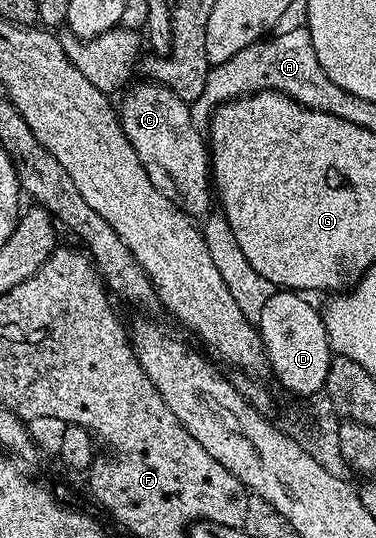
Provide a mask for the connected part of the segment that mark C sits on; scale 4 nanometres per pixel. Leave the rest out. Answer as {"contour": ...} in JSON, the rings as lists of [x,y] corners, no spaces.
{"contour":[[[151,79],[143,83],[145,85],[133,84],[123,94],[120,105],[118,101],[122,131],[134,151],[138,151],[138,159],[142,167],[146,167],[146,175],[150,175],[150,183],[189,217],[207,218],[208,208],[214,205],[214,193],[210,188],[210,149],[205,134],[194,123],[189,102]]]}

